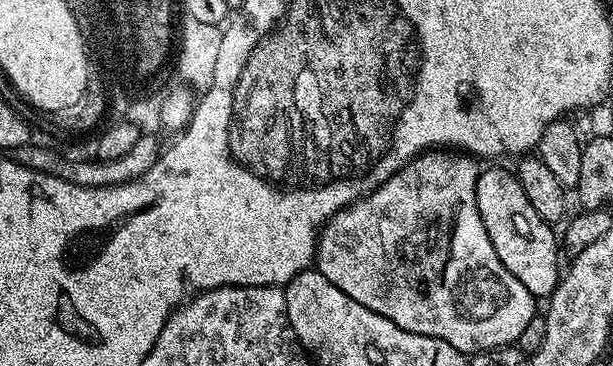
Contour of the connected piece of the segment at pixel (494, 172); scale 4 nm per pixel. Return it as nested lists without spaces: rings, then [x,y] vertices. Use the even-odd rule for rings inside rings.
[[[490,165],[490,167],[481,172],[478,176],[478,184],[476,185],[476,205],[480,213],[480,221],[484,221],[488,237],[492,241],[492,249],[496,249],[496,257],[500,257],[500,261],[504,265],[504,269],[508,269],[508,273],[512,273],[512,277],[516,277],[516,281],[520,281],[520,285],[524,285],[524,289],[528,293],[534,295],[535,300],[549,300],[550,294],[556,289],[560,278],[560,267],[558,271],[558,247],[560,251],[560,241],[554,237],[555,228],[540,217],[540,213],[536,213],[536,209],[532,209],[532,201],[528,201],[528,193],[524,193],[524,189],[520,185],[517,174],[513,170],[505,171],[502,167],[494,167],[498,165]]]

